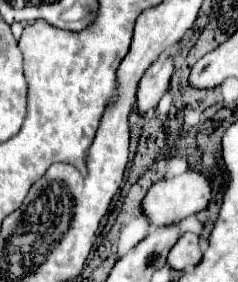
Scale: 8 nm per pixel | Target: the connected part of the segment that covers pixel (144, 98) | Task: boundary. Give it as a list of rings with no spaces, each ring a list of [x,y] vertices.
[[[162,54],[142,76],[140,84],[138,84],[138,114],[146,116],[150,110],[154,110],[162,98],[162,94],[168,90],[170,86],[170,78],[172,78],[172,56],[170,54]]]

